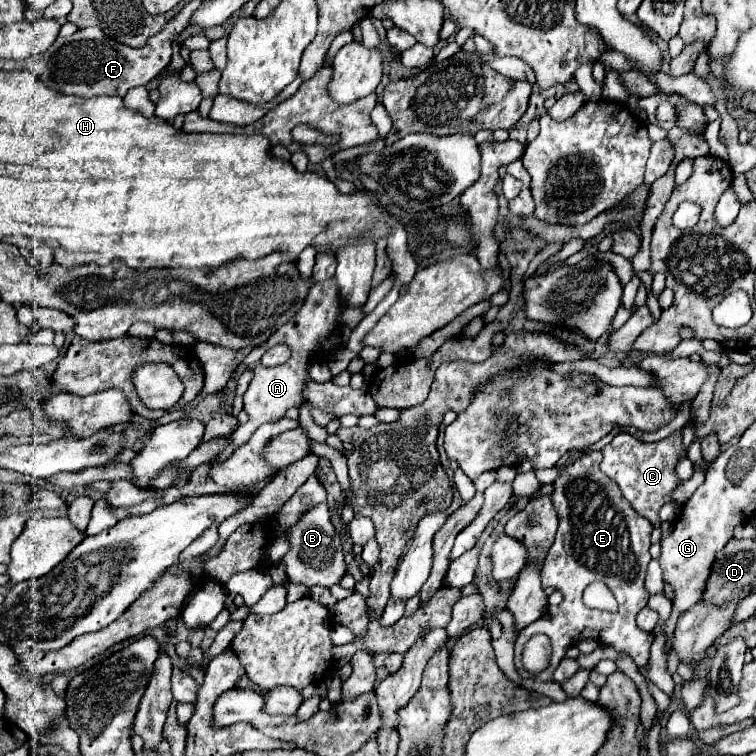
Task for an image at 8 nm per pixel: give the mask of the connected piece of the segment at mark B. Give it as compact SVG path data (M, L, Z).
M328 502L312 506L304 516L286 530L286 538L290 544L290 550L284 554L282 562L286 566L288 582L300 582L308 588L312 586L334 586L340 584L340 580L348 574L346 562L344 562L344 550L340 544L340 534L334 530L330 522Z

